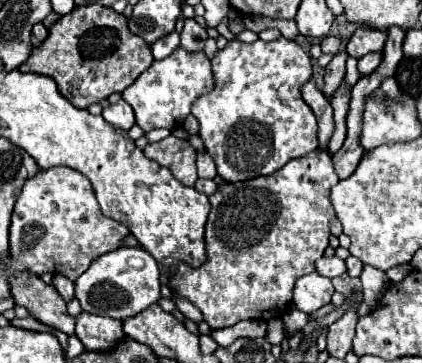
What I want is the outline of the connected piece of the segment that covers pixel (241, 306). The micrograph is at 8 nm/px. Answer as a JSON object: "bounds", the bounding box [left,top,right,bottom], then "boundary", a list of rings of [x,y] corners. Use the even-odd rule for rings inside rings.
{"bounds":[169,27,405,329],"boundary":[[[391,27],[387,35],[381,65],[373,73],[359,77],[351,89],[351,107],[347,113],[349,133],[343,147],[333,155],[333,161],[327,151],[315,149],[311,155],[291,159],[291,163],[285,163],[271,177],[225,183],[219,193],[209,197],[211,213],[207,227],[213,235],[205,235],[207,263],[199,269],[181,263],[169,277],[169,289],[173,295],[191,301],[211,329],[231,327],[243,319],[267,321],[281,317],[285,313],[283,309],[291,305],[295,281],[315,271],[315,261],[323,257],[329,245],[329,221],[335,217],[329,189],[339,179],[347,179],[365,153],[361,147],[365,99],[375,93],[387,77],[395,75],[403,57],[401,43],[405,33],[399,31],[399,27]]]}

